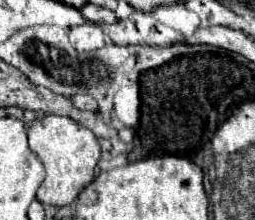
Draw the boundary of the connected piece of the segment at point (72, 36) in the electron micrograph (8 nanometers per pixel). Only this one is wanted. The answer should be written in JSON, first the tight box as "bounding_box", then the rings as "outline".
{"bounding_box":[69,24,105,52],"outline":[[[97,24],[69,28],[69,42],[77,52],[93,52],[105,46],[105,32]]]}

